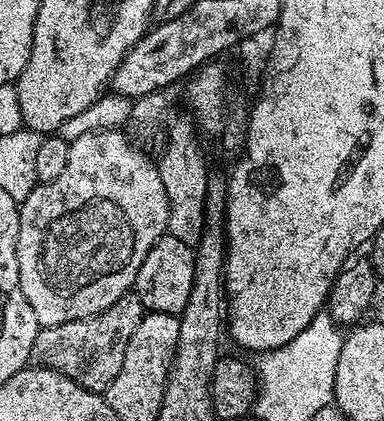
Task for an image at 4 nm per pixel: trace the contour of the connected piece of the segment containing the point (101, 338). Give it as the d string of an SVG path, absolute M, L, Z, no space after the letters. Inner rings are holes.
M130 292L95 316L58 326L42 326L35 336L35 344L31 344L29 361L33 366L59 372L83 388L104 392L111 380L119 376L119 368L123 368L123 352L127 352L127 340L131 340L131 332L139 328L139 320L146 312L136 292Z

